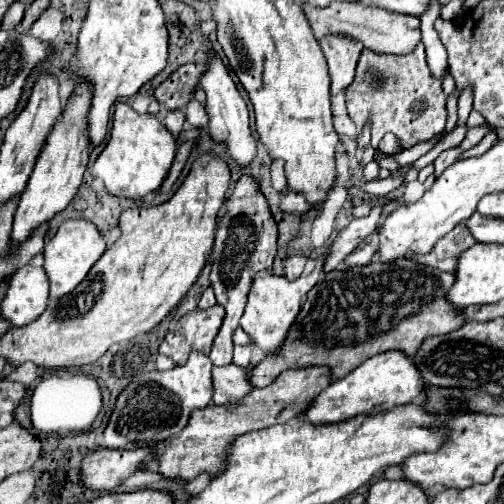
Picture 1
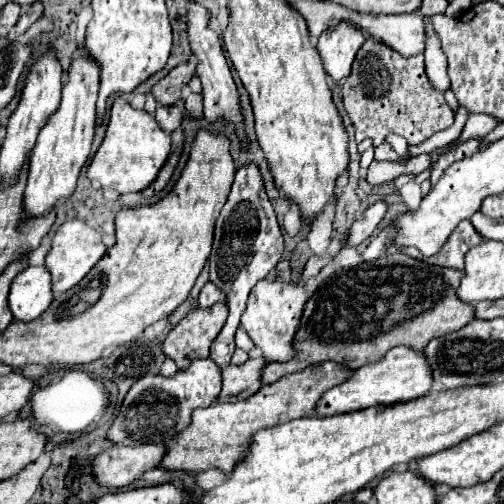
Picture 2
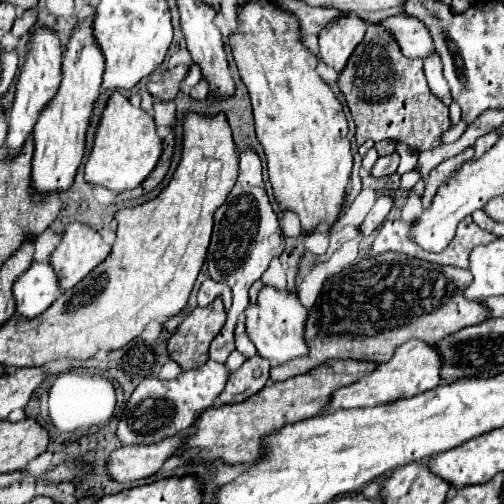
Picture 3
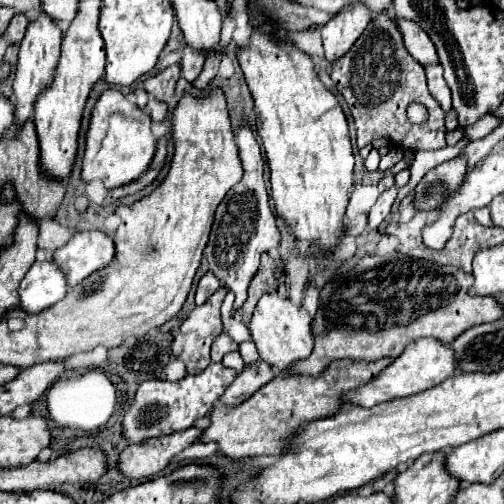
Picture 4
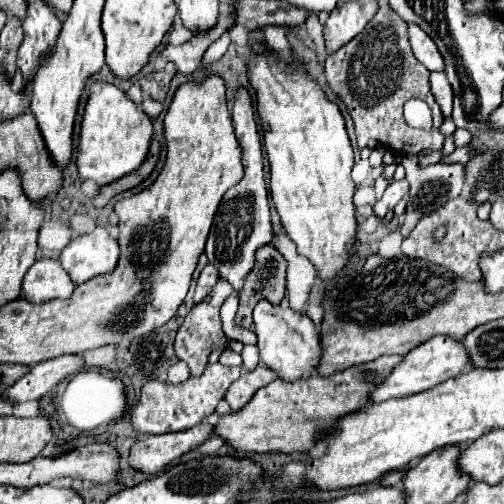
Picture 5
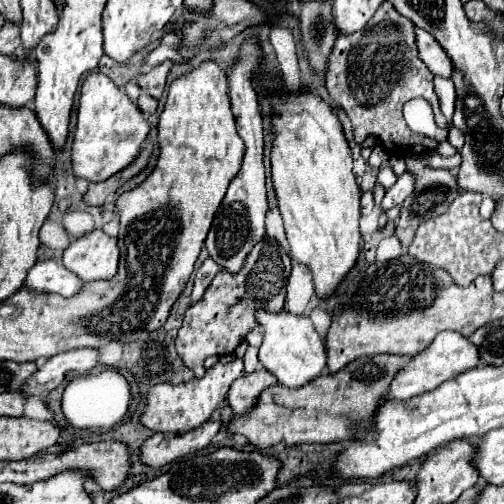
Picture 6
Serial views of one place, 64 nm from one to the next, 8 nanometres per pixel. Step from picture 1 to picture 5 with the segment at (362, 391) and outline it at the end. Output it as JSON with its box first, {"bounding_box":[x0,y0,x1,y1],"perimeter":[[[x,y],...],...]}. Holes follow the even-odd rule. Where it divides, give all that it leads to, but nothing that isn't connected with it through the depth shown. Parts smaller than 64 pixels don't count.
{"bounding_box":[372,336,472,402],"perimeter":[[[434,336],[404,356],[404,360],[392,370],[392,374],[372,392],[372,402],[384,402],[390,398],[404,398],[416,392],[424,392],[428,388],[434,388],[436,384],[442,384],[452,376],[462,374],[470,366],[472,364],[468,360],[468,352],[464,352],[462,342],[450,336]]]}

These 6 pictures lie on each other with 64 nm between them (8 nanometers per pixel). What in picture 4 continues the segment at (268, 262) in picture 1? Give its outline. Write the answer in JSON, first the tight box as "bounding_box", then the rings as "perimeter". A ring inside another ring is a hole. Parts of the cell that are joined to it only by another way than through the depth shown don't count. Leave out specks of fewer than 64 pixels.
{"bounding_box":[204,120,280,362],"perimeter":[[[242,120],[240,126],[236,128],[236,144],[240,148],[244,178],[232,190],[228,190],[228,194],[220,202],[204,256],[214,276],[236,294],[234,308],[240,310],[242,302],[246,300],[246,288],[258,270],[260,254],[278,246],[280,232],[276,228],[276,222],[268,204],[268,192],[266,192],[264,176],[262,176],[264,160],[260,154],[260,146],[256,142],[252,126],[246,120]],[[220,334],[218,340],[212,344],[212,362],[220,362],[224,354],[228,354],[228,352],[236,352],[236,350],[238,350],[238,344],[236,344],[230,336]]]}

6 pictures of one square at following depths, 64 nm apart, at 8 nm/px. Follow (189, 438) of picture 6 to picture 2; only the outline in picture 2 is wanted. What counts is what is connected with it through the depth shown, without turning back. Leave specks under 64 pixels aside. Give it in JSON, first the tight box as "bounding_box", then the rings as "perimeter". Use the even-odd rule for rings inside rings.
{"bounding_box":[94,444,166,488],"perimeter":[[[140,444],[140,446],[112,446],[104,450],[100,456],[94,460],[94,474],[98,482],[106,488],[122,488],[132,482],[136,482],[144,472],[154,470],[160,466],[160,458],[164,458],[166,446],[164,444]]]}

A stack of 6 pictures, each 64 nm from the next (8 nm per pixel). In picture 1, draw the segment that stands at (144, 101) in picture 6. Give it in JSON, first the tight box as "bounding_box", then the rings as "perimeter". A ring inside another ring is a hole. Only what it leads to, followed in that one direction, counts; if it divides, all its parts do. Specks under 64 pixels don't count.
{"bounding_box":[160,110,184,136],"perimeter":[[[172,110],[172,112],[164,112],[160,114],[160,122],[168,128],[168,132],[172,132],[174,136],[178,136],[182,132],[182,124],[184,124],[184,110]]]}

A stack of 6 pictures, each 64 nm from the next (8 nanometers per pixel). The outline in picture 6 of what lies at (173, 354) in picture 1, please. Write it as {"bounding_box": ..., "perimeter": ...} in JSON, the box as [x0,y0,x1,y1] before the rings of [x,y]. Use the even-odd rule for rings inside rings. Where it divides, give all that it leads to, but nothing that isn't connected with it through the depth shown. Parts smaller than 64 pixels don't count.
{"bounding_box":[176,236,290,378],"perimeter":[[[268,236],[250,250],[248,260],[244,260],[244,268],[236,272],[236,276],[230,276],[224,268],[214,276],[202,300],[186,310],[182,328],[176,336],[176,350],[196,378],[204,376],[204,360],[208,356],[232,354],[246,334],[258,326],[256,308],[268,308],[268,312],[280,312],[284,308],[288,276],[290,256],[276,240],[270,240]]]}

